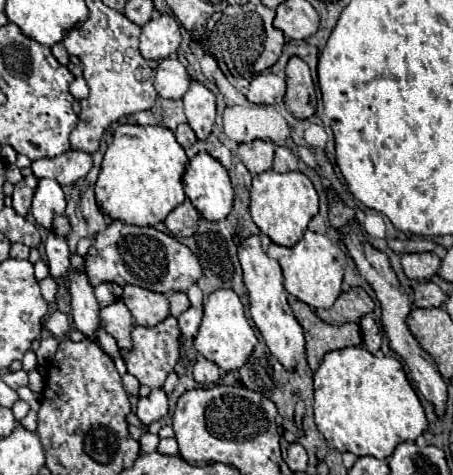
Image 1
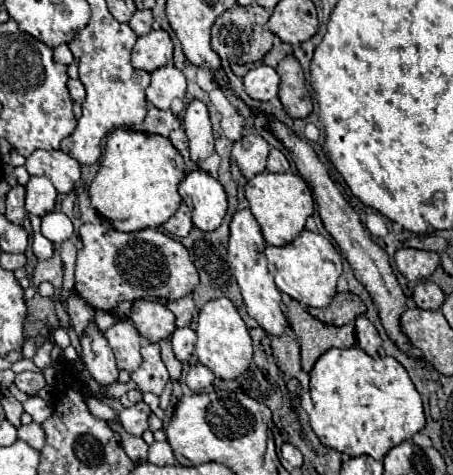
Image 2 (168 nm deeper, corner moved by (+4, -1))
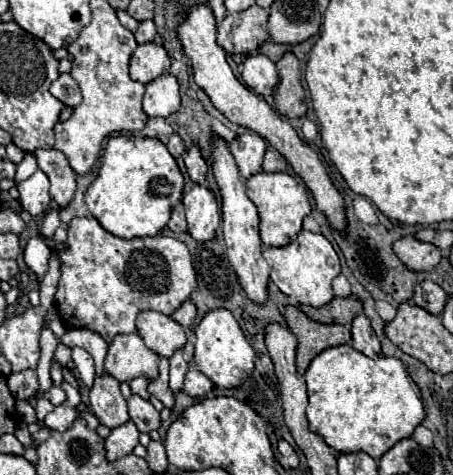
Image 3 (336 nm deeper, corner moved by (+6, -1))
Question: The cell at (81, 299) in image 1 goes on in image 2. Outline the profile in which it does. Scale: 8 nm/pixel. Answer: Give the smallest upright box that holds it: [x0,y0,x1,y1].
[81,321,117,385]

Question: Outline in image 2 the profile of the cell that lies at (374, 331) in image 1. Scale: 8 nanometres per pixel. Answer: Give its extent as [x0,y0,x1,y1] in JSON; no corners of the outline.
[357,315,381,359]

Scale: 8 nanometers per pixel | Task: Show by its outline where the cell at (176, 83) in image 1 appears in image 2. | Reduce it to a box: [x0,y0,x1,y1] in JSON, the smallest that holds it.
[145,63,187,109]

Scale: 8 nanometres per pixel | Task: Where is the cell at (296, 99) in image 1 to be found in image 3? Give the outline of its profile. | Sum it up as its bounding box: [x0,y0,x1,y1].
[273,53,307,117]

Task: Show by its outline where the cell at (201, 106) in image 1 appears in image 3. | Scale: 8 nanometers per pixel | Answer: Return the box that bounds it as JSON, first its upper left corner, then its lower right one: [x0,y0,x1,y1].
[185,145,207,185]

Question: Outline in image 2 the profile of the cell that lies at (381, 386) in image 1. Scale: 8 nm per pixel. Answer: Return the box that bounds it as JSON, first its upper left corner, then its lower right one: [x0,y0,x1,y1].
[309,347,425,459]

